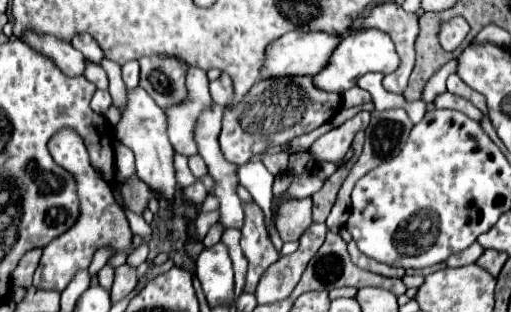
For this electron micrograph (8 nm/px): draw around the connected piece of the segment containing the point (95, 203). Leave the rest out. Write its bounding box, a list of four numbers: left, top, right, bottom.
[33,135,133,291]

